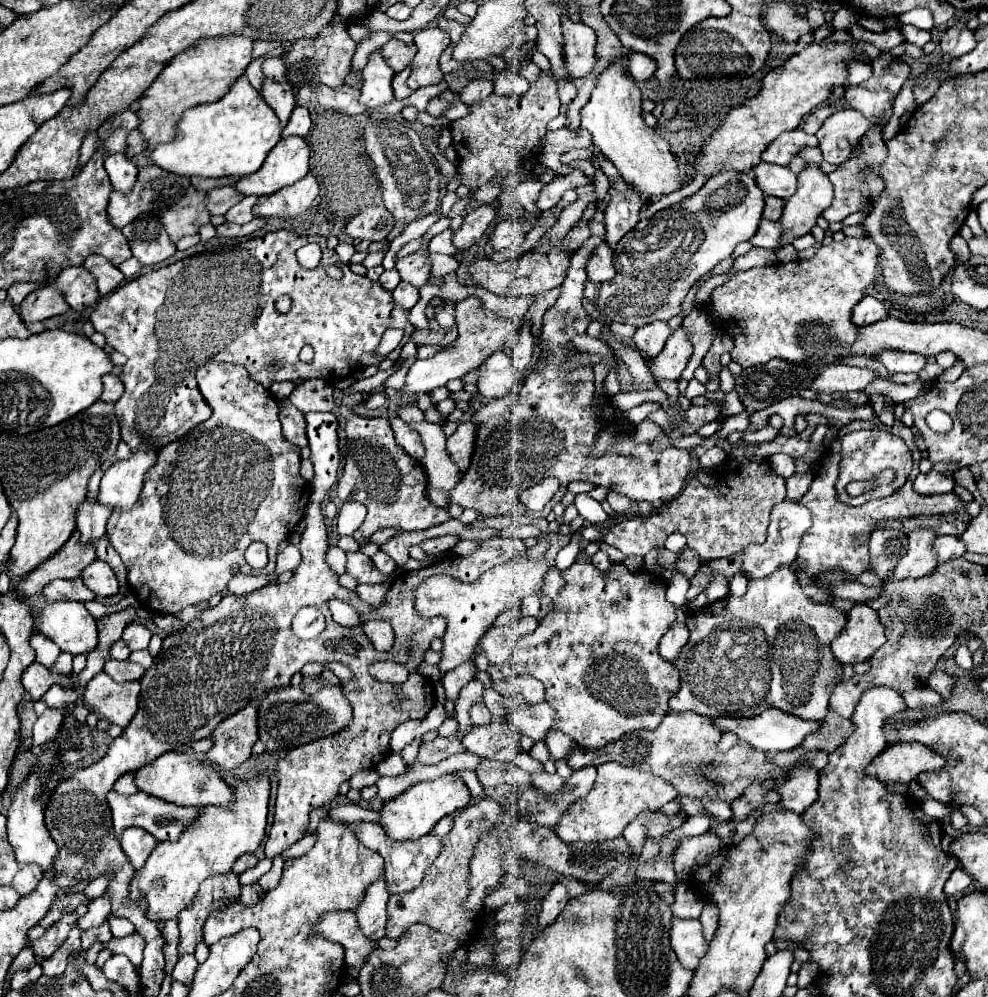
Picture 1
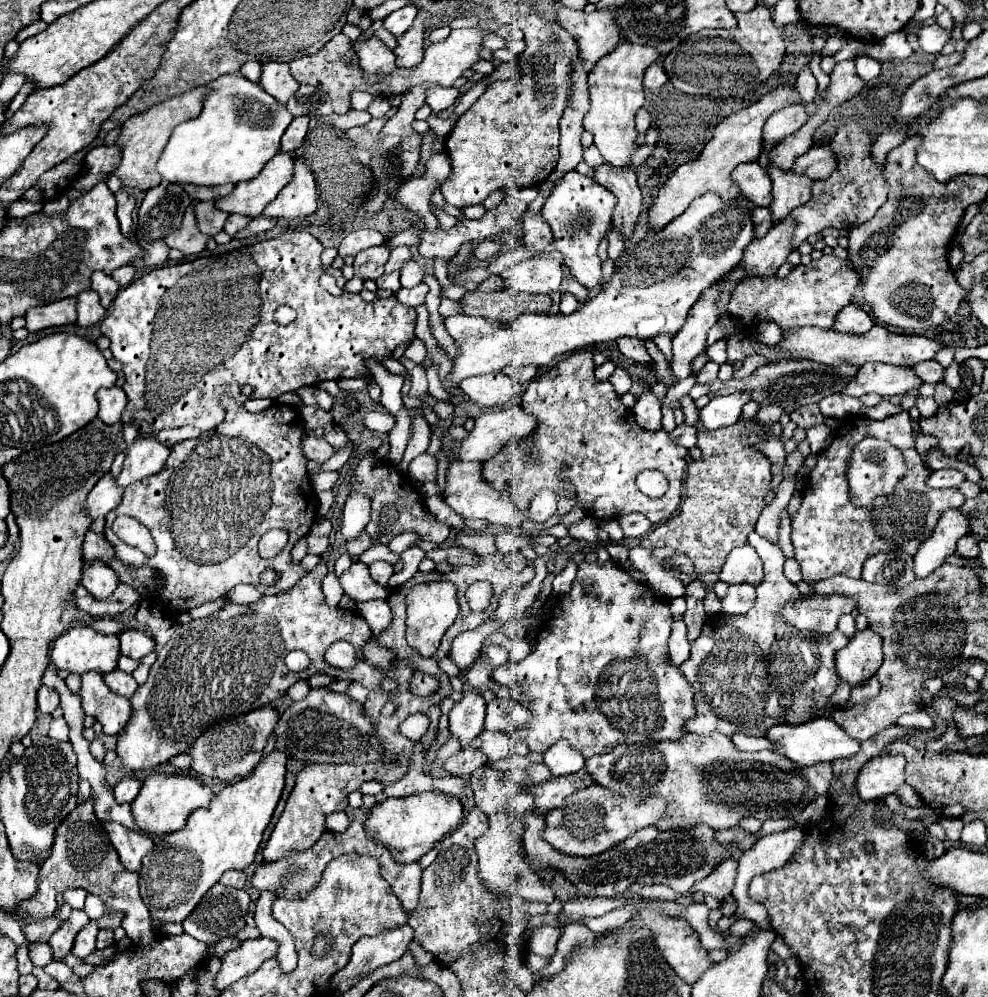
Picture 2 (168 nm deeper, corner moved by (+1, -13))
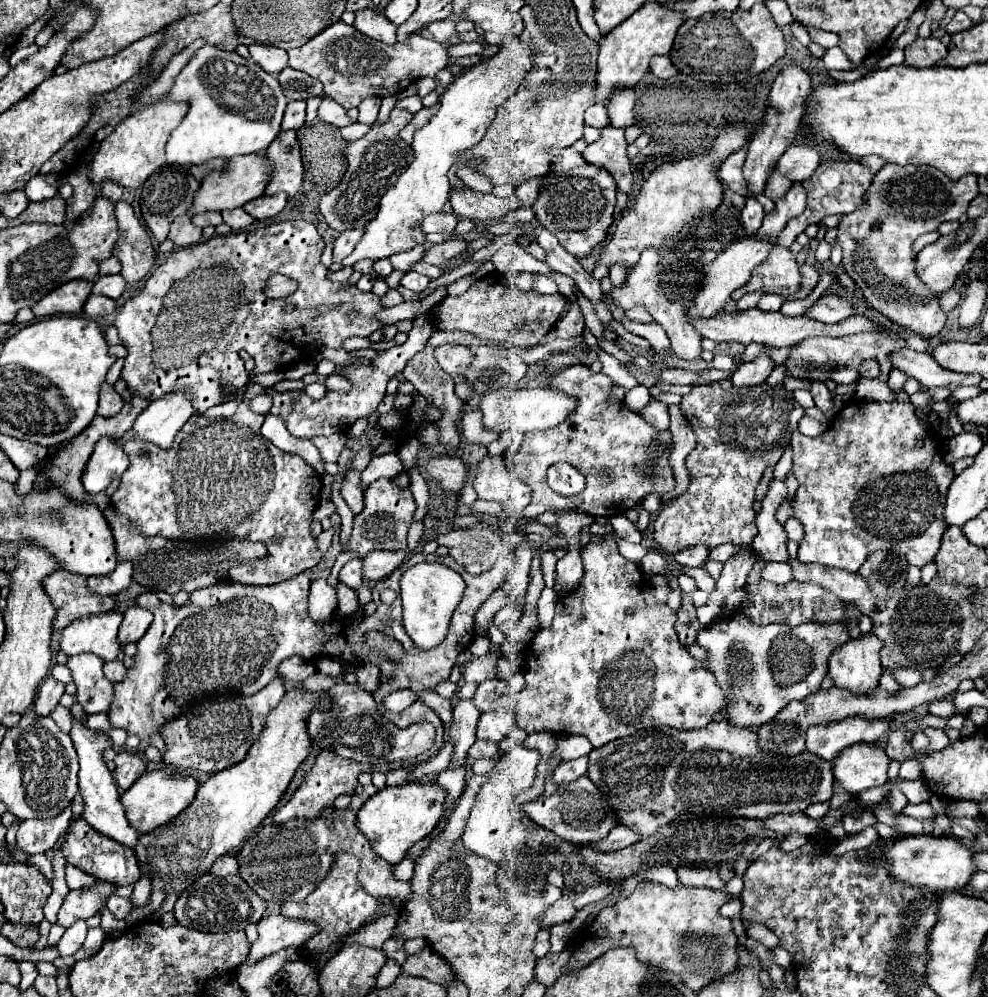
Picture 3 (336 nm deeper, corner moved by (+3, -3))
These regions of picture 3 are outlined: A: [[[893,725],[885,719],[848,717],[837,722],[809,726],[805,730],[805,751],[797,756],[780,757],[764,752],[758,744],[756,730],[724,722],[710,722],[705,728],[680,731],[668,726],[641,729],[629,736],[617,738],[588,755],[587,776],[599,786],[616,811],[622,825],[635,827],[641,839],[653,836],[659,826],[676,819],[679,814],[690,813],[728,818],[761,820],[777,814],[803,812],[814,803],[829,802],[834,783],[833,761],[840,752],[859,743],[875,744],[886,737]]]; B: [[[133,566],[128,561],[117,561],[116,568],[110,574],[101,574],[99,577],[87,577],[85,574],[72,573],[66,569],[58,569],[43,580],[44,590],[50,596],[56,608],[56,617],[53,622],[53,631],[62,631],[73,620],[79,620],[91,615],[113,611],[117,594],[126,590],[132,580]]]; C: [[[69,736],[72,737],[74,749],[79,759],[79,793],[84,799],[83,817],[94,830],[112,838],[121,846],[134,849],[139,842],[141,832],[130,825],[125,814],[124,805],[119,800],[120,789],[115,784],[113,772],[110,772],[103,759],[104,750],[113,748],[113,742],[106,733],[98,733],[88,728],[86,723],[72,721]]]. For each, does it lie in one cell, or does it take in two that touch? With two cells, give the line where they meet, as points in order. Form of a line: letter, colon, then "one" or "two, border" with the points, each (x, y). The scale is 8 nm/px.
A: two, border (805, 751), (819, 756), (832, 761)
B: two, border (87, 577), (84, 586), (90, 593), (97, 596), (113, 596), (115, 598)
C: one

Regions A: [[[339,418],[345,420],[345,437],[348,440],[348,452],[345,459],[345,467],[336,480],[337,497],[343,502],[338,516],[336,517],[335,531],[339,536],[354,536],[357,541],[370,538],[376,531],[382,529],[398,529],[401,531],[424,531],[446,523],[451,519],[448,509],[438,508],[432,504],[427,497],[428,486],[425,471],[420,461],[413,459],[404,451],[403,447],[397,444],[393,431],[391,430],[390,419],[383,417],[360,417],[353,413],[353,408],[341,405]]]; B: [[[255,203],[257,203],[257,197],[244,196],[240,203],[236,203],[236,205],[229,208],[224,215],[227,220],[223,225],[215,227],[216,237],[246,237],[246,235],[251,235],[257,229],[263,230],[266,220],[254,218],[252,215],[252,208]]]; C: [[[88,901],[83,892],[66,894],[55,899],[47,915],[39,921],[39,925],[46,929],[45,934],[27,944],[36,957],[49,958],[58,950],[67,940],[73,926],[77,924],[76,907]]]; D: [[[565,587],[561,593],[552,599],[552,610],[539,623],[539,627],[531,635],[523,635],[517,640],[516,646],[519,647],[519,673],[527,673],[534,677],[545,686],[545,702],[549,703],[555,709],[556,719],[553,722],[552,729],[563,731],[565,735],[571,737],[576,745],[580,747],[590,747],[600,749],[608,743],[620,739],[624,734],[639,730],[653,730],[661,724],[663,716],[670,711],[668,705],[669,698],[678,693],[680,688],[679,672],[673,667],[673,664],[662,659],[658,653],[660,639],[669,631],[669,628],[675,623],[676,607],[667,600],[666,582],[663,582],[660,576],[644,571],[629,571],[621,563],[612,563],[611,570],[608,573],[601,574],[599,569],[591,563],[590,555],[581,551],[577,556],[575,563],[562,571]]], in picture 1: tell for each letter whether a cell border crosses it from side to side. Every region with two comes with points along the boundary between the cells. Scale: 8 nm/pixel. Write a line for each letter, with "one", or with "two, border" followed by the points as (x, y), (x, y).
A: two, border (343, 504), (347, 501), (356, 501), (361, 503), (366, 509), (365, 516), (354, 535)
B: two, border (253, 217), (243, 224), (236, 224), (229, 220), (226, 221)
C: two, border (74, 912), (64, 914), (46, 929)
D: one

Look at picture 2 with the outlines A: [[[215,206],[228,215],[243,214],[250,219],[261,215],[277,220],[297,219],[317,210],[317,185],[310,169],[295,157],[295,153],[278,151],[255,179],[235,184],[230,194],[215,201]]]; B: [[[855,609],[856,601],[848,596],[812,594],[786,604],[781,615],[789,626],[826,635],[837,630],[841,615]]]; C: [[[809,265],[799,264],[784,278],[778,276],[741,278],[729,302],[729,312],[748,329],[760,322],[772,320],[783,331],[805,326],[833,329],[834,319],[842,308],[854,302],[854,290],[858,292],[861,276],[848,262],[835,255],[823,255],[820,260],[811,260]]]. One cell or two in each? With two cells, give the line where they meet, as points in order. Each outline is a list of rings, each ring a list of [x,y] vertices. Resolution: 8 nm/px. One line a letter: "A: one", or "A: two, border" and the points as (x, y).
A: two, border (294, 156), (293, 172), (290, 179), (263, 209), (263, 214)
B: one
C: one

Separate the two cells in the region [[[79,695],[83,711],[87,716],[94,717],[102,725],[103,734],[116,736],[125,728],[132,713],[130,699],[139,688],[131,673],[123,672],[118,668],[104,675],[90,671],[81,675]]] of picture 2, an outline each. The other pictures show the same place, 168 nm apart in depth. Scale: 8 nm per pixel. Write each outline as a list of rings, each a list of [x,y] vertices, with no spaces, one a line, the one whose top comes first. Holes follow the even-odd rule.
[[[118,668],[114,669],[113,672],[104,674],[103,680],[112,691],[120,696],[125,696],[125,698],[131,698],[139,688],[131,673],[127,674],[127,672],[123,672]]]
[[[85,672],[81,677],[79,695],[83,711],[100,722],[103,734],[116,736],[130,720],[130,699],[112,691],[100,672]]]

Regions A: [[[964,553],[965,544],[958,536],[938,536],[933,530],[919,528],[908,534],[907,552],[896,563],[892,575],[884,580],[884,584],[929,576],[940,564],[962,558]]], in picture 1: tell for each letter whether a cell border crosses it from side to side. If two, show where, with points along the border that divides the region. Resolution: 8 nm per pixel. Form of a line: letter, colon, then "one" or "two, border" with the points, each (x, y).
A: two, border (938, 536), (931, 543), (930, 549), (939, 564)

